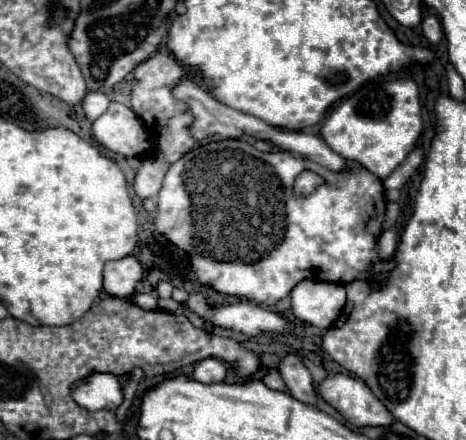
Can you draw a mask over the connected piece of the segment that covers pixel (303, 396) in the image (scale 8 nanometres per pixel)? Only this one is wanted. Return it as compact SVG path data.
M289 353L281 359L279 373L281 373L291 397L295 397L307 405L315 405L317 393L313 387L311 373L307 371L307 367L301 363L301 359L295 353Z

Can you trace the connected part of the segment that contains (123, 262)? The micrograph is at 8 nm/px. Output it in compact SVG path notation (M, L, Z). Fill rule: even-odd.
M129 255L119 261L109 261L103 269L103 287L113 297L131 297L135 285L143 279L143 267L137 257Z

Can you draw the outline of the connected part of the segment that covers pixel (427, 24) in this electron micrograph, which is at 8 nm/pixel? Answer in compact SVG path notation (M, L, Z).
M427 15L423 19L423 33L425 37L431 41L431 43L439 43L441 37L443 37L443 31L441 31L441 23L435 15Z

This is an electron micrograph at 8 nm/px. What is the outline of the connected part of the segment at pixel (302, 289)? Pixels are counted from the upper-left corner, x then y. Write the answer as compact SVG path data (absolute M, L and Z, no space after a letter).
M303 279L291 291L293 313L301 321L329 329L345 305L345 285Z

